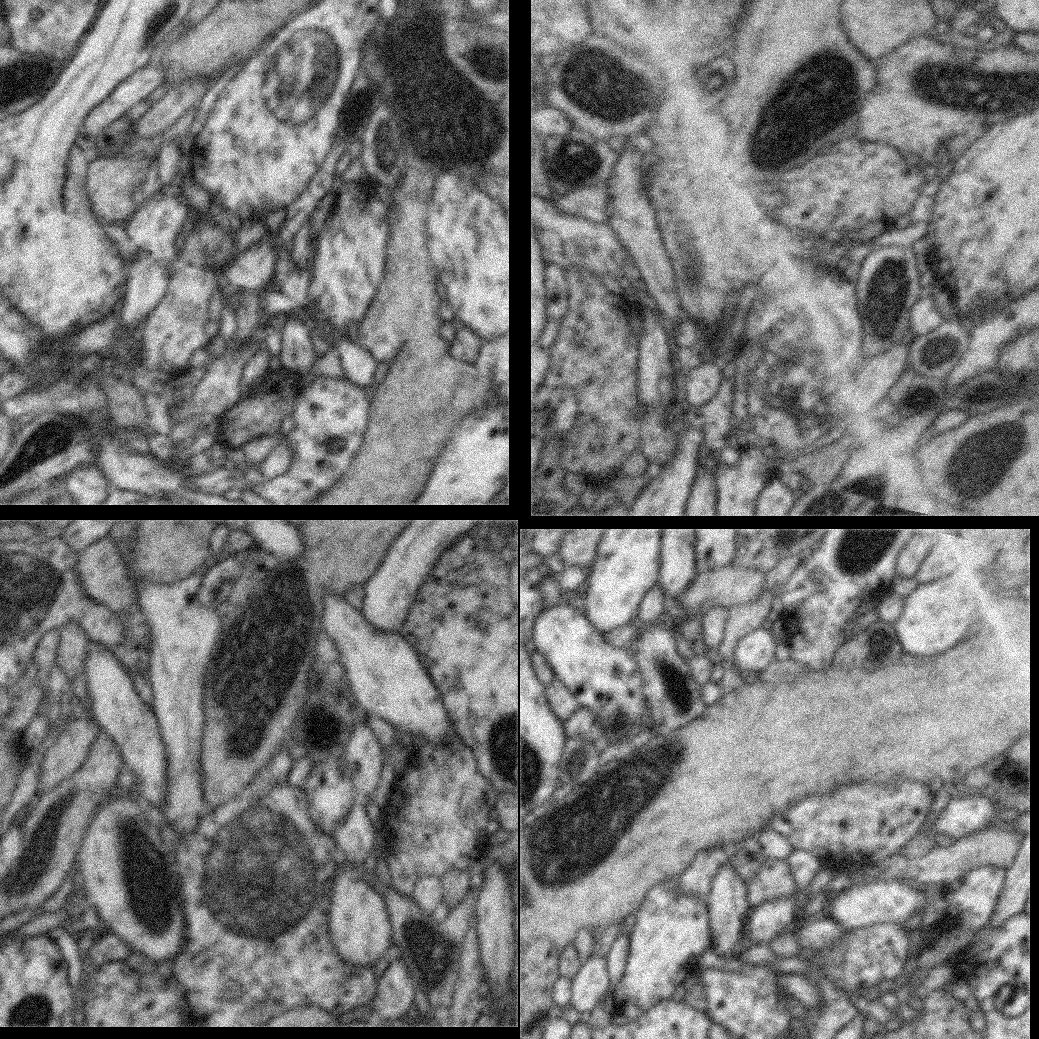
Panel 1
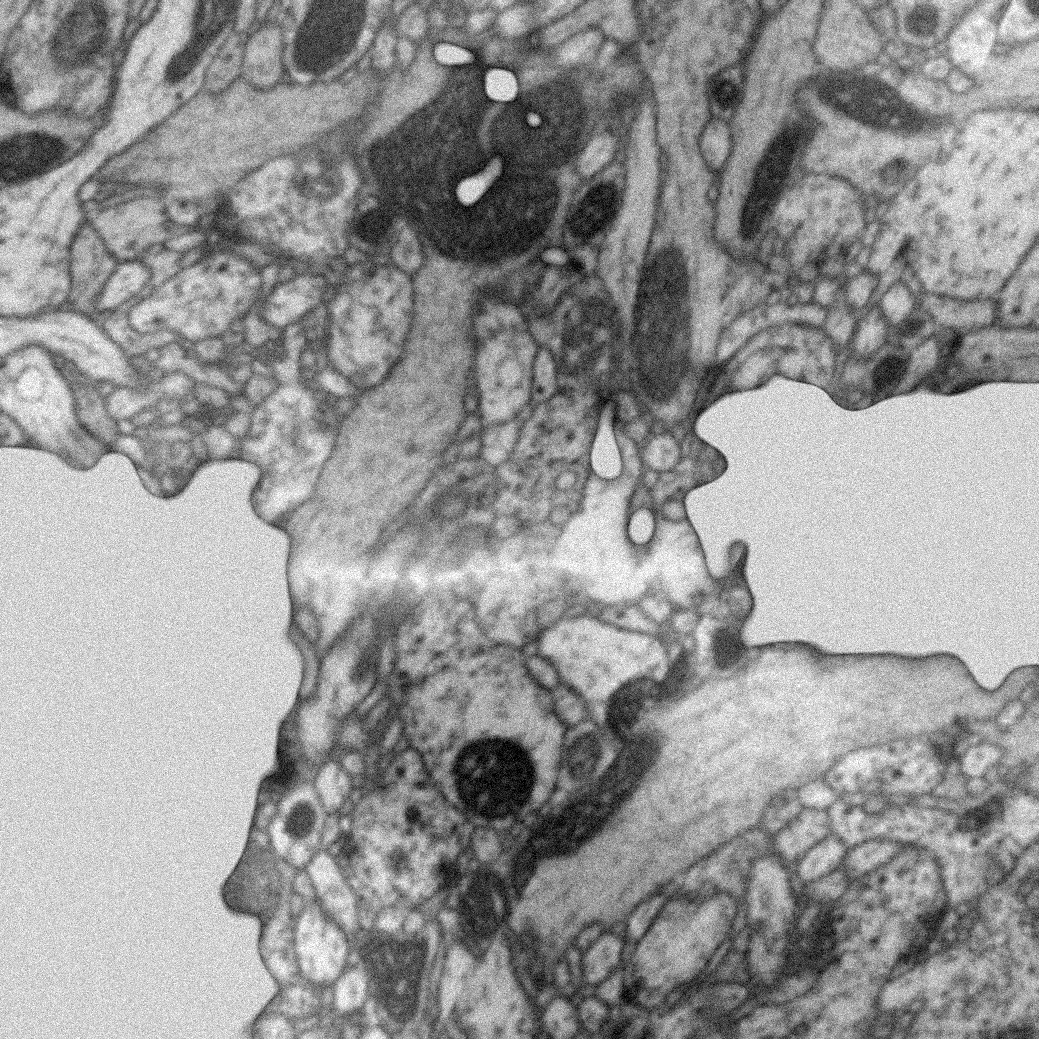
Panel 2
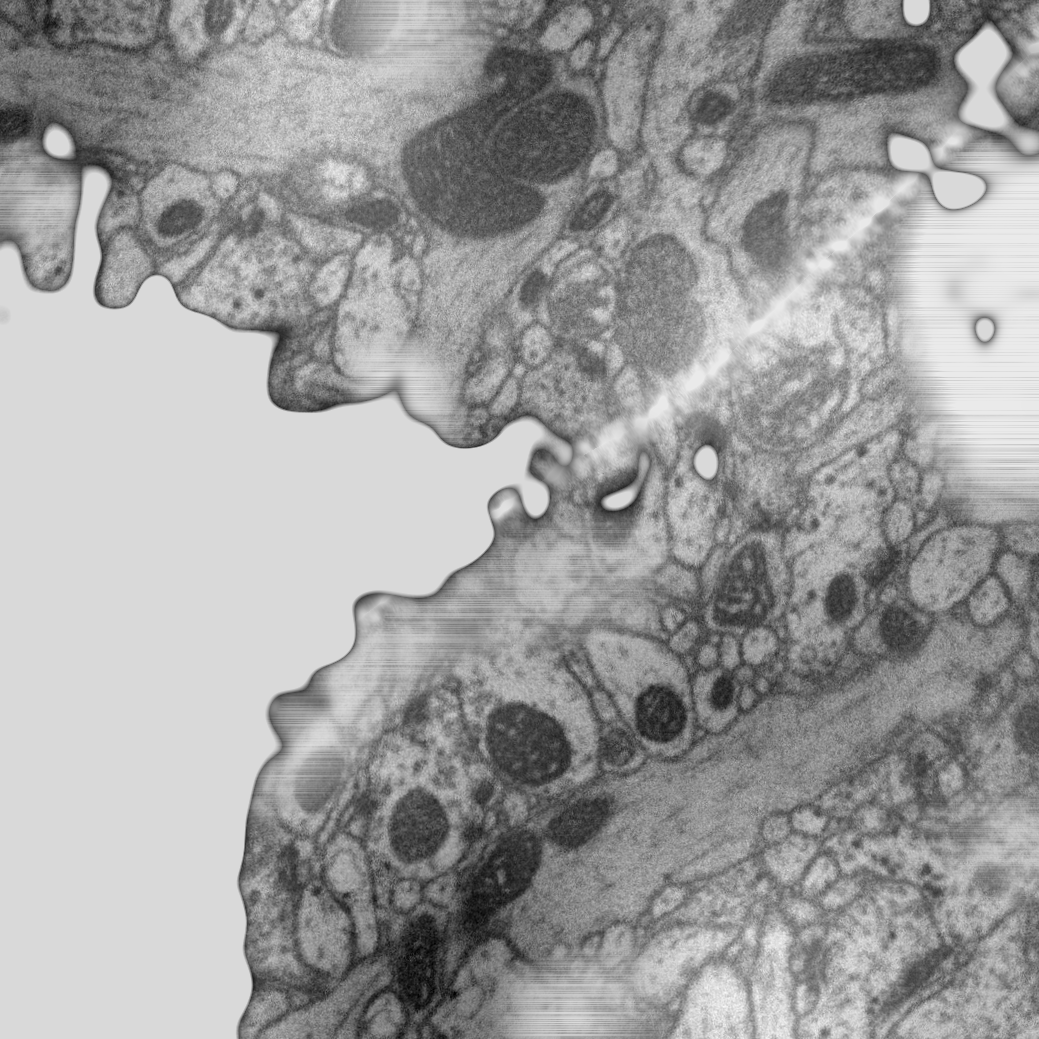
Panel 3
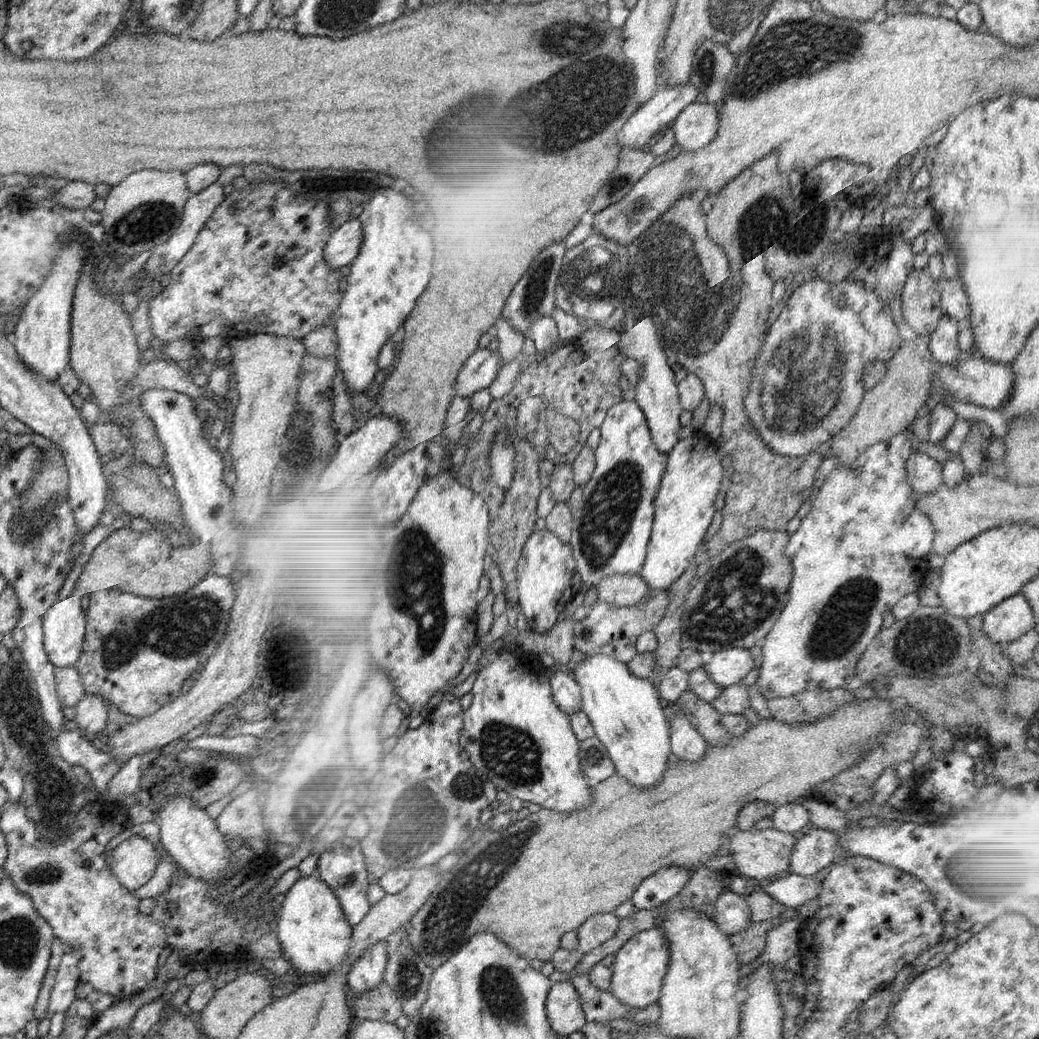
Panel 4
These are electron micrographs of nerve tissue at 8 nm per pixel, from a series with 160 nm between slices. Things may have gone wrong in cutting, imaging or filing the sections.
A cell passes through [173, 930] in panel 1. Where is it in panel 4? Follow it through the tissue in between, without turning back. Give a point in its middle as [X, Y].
[134, 862]

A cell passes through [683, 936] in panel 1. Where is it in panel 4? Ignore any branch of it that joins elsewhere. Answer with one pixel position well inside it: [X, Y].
[640, 967]

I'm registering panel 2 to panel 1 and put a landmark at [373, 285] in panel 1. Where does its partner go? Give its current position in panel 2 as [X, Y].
[398, 345]

